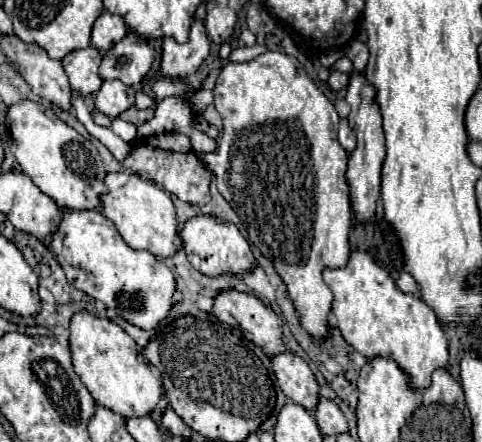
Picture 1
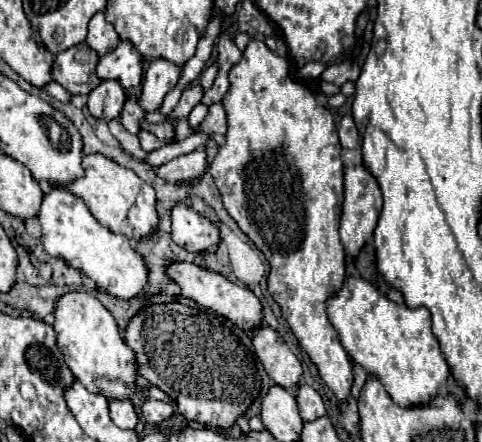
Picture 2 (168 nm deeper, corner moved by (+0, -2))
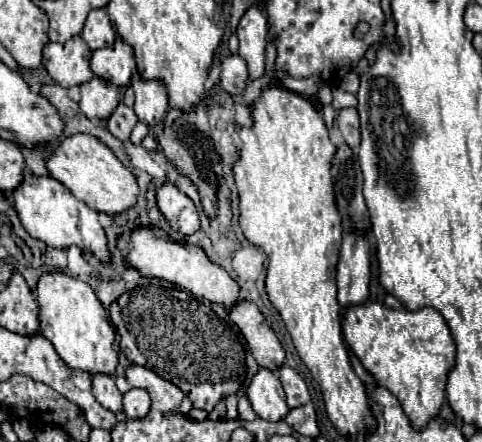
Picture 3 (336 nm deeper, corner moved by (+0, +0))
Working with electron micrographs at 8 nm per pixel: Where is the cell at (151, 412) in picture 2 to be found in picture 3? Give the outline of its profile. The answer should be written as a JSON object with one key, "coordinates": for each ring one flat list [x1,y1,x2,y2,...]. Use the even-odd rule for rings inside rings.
{"coordinates":[[130,389,124,395,124,413,130,419,146,417,150,407,152,407,152,401,150,401,150,397,148,397,148,393,144,389]]}

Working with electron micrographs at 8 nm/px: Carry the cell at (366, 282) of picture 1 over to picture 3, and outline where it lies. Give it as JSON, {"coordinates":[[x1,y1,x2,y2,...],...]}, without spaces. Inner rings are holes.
{"coordinates":[[376,301,350,305,342,321,342,335,346,345,376,379,378,385,392,391,412,425,424,425,428,417,440,413,446,395,446,375,454,365,454,339,444,317,424,307,418,311,390,309]]}

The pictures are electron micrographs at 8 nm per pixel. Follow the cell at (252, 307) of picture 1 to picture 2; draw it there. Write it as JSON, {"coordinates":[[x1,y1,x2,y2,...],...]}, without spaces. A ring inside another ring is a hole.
{"coordinates":[[172,261,166,265,166,277,172,279,176,285,180,285,180,291,184,297,194,299,198,305,216,311,218,315,224,315,230,319,234,325,238,325,244,331,252,331,262,325,262,305,258,297,246,289,240,287,232,281,228,281,224,275,208,271,204,267,198,267,196,263,186,263,186,261]]}

